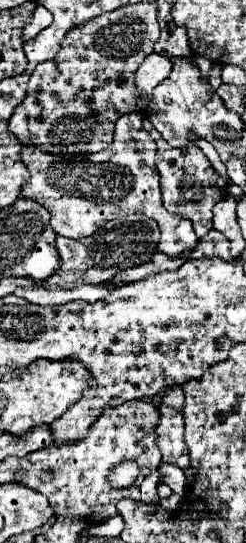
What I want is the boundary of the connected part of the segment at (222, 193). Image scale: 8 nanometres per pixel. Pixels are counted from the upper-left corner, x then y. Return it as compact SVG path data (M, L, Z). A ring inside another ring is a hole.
M144 121L144 129L152 135L154 141L158 141L158 147L164 147L162 151L156 151L156 167L160 173L160 189L162 189L162 203L164 207L180 217L186 217L192 221L194 231L198 237L208 233L212 229L212 207L226 197L228 183L214 171L208 157L196 147L186 149L172 149L166 141L162 141L160 133L152 127L150 121Z

